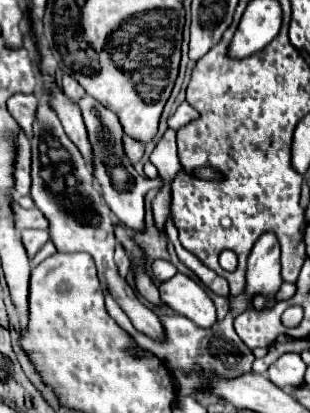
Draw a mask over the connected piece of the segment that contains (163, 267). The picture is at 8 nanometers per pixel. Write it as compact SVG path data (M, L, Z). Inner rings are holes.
M155 259L151 263L151 273L153 273L153 277L157 281L167 281L167 279L171 279L177 273L177 269L169 261L165 261L165 259Z

